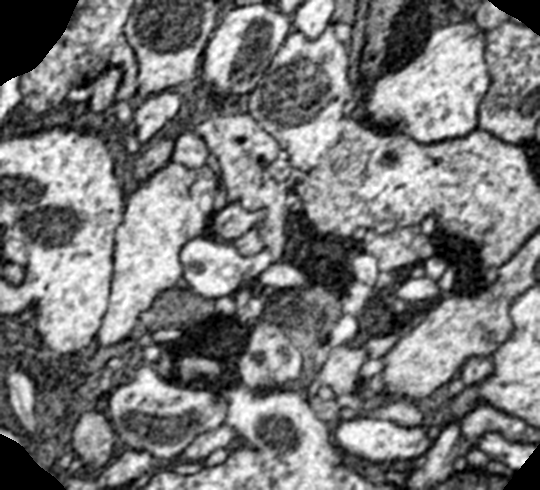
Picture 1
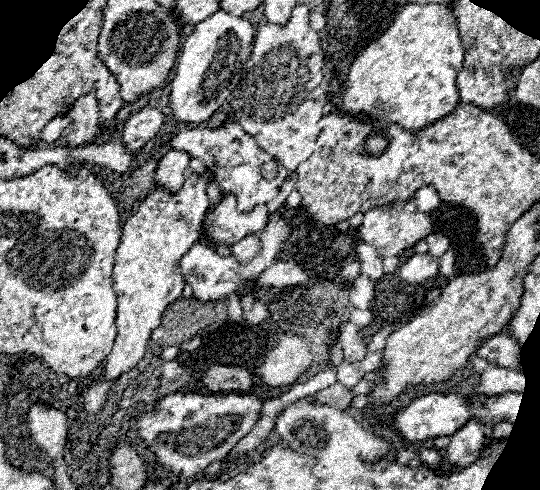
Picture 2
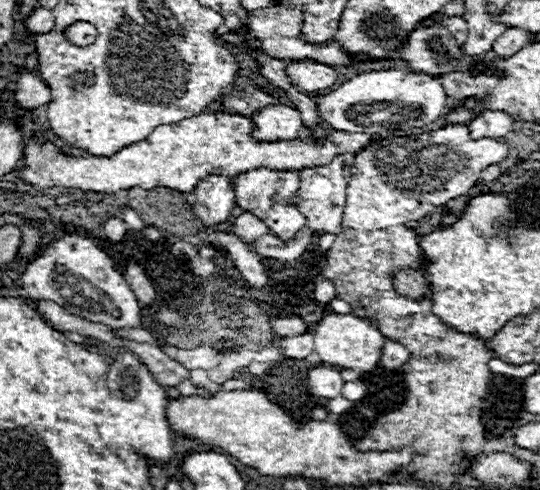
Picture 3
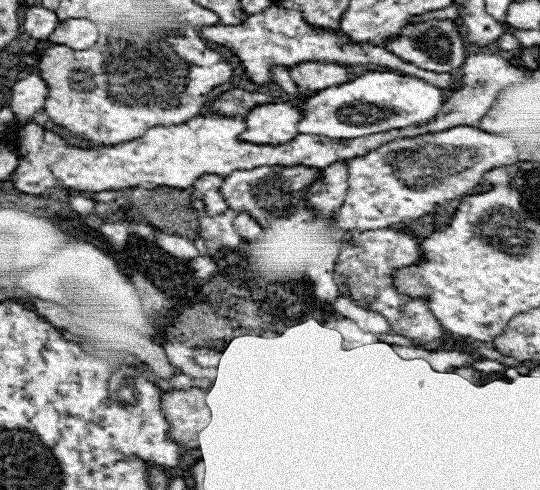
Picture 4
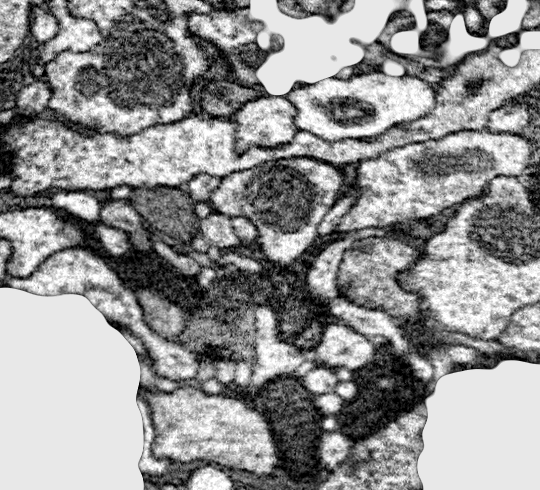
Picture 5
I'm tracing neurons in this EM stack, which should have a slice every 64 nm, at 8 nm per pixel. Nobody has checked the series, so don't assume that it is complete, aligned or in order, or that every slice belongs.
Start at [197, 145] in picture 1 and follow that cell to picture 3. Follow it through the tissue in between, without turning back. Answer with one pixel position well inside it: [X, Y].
[277, 123]

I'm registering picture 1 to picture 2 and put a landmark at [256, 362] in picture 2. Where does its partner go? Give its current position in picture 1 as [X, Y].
[240, 358]

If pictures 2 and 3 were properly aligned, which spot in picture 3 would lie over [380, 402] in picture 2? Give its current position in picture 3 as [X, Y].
[192, 420]

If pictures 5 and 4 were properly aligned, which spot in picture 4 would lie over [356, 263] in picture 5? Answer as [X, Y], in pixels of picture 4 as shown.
[357, 262]

